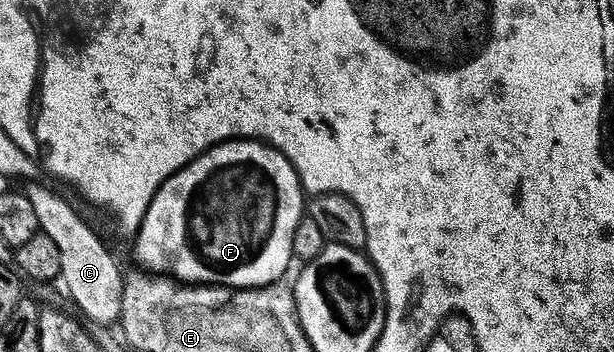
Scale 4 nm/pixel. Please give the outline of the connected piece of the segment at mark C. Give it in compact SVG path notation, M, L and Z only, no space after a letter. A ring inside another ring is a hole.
M33 181L24 188L23 193L35 209L35 218L41 226L40 234L51 237L59 248L61 261L60 282L65 283L65 291L73 298L73 303L82 311L90 324L113 325L121 318L121 298L123 297L123 267L117 264L109 247L93 232L93 227L57 192L47 187L40 187L40 182Z

